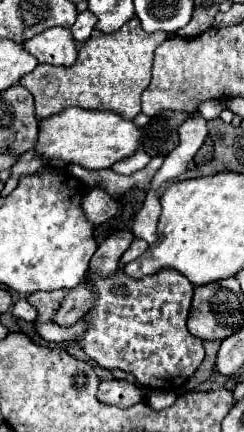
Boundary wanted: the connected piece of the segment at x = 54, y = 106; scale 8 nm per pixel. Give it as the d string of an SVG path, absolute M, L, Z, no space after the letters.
M131 18L127 24L123 24L121 30L113 34L103 34L95 30L91 38L81 46L79 58L73 66L51 66L51 64L39 64L33 72L25 74L21 78L21 84L33 94L35 98L35 118L41 122L53 114L59 114L61 110L69 106L79 108L97 108L97 110L113 110L119 112L125 118L135 118L141 112L141 92L149 86L151 80L151 64L153 64L153 52L167 38L165 32L145 32L137 18Z

